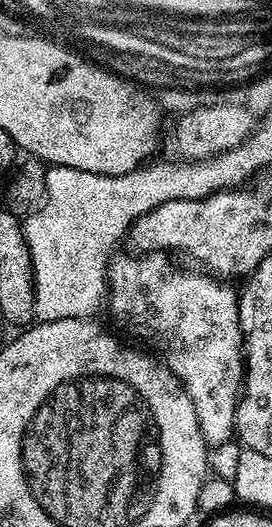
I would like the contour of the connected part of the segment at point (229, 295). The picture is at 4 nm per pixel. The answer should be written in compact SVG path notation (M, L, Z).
M148 251L144 257L127 257L126 254L117 252L108 263L108 291L106 294L107 308L112 308L112 313L124 325L129 325L142 340L148 341L147 348L159 360L167 365L172 376L178 378L184 384L184 390L190 395L190 399L194 403L194 409L198 415L198 423L205 441L209 446L216 447L223 441L233 440L234 430L236 428L236 404L239 403L242 396L242 386L244 383L244 336L240 333L240 298L237 290L231 289L227 280L221 279L215 275L209 275L207 272L191 273L188 269L175 269L167 252L164 251Z

